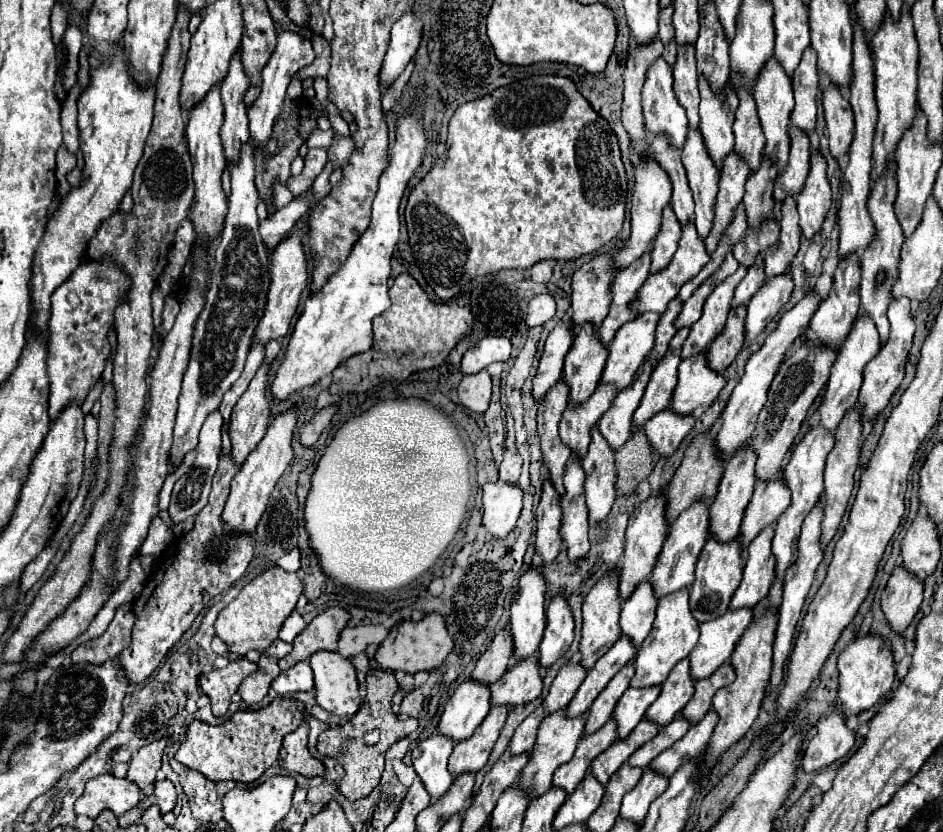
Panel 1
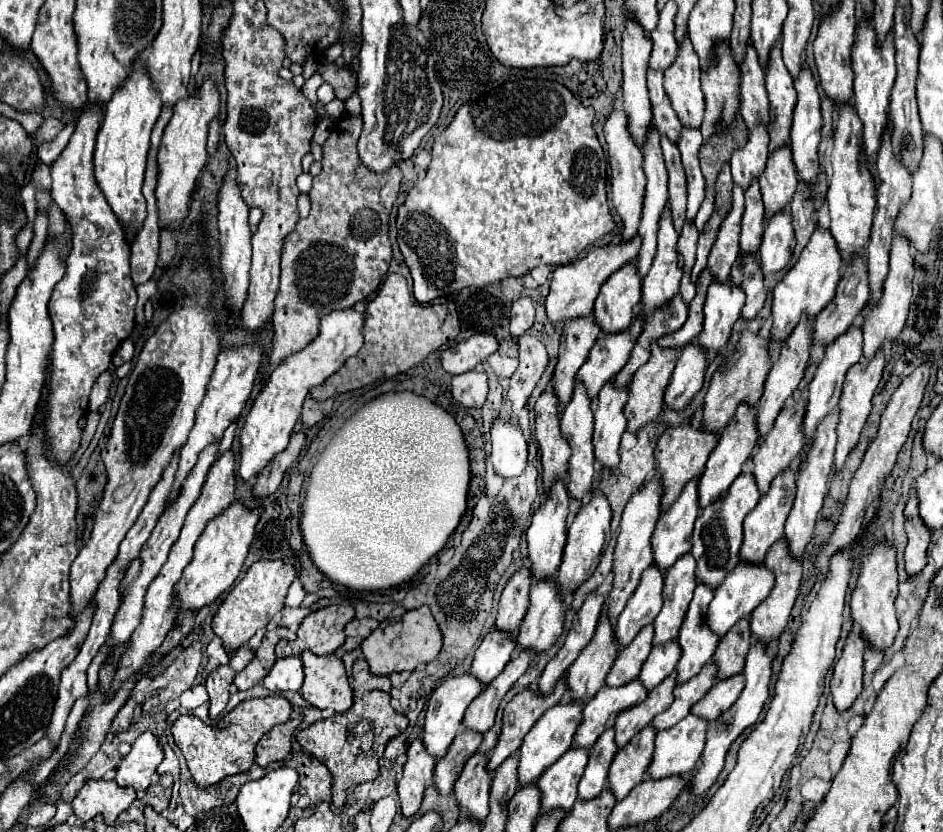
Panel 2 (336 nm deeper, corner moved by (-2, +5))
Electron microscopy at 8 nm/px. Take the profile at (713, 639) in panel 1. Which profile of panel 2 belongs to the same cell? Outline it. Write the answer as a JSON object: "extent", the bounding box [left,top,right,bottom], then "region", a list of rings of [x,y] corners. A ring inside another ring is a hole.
{"extent":[706,563,774,637],"region":[[[738,563],[738,567],[734,571],[730,571],[728,577],[724,579],[724,583],[714,591],[714,599],[712,599],[712,603],[708,607],[708,615],[706,615],[706,623],[708,623],[710,631],[716,633],[718,637],[724,637],[726,631],[730,631],[730,627],[734,627],[734,623],[752,615],[752,611],[770,595],[772,587],[774,587],[774,575],[770,571],[766,571],[764,565]]]}

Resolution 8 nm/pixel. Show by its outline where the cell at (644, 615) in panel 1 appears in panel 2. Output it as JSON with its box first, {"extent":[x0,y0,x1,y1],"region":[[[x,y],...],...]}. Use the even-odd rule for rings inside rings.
{"extent":[652,479,698,571],"region":[[[696,479],[690,481],[676,503],[660,515],[654,535],[652,535],[652,553],[654,565],[660,571],[670,569],[682,555],[686,555],[692,547],[690,535],[694,529],[694,521],[698,517],[698,493]]]}

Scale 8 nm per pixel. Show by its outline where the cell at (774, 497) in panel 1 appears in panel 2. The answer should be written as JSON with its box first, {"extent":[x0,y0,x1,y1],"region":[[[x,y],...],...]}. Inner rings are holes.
{"extent":[752,391,806,493],"region":[[[794,391],[794,405],[792,407],[784,407],[774,423],[774,429],[762,439],[760,449],[754,453],[752,461],[754,461],[754,477],[756,477],[756,485],[760,489],[760,493],[766,493],[770,489],[770,483],[776,475],[780,475],[782,471],[786,471],[790,467],[790,463],[800,455],[800,451],[804,449],[804,435],[802,435],[802,419],[804,419],[804,411],[806,411],[806,393],[804,391]]]}

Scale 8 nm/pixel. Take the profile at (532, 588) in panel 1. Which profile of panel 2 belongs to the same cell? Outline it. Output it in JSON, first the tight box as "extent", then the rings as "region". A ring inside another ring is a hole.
{"extent":[526,483,568,581],"region":[[[554,483],[550,489],[548,499],[540,505],[540,509],[532,517],[532,525],[526,531],[528,539],[528,557],[530,557],[530,571],[536,581],[554,579],[560,563],[562,563],[562,551],[566,545],[566,517],[568,517],[568,491],[564,483]]]}

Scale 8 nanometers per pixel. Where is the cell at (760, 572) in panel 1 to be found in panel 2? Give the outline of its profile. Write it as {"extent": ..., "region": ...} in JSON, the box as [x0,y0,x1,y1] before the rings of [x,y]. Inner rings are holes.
{"extent":[740,469,796,565],"region":[[[786,469],[782,475],[778,475],[774,479],[774,483],[770,485],[770,491],[760,499],[760,503],[748,513],[748,517],[744,519],[744,543],[742,543],[742,549],[740,549],[742,563],[762,565],[768,549],[776,541],[784,539],[784,523],[786,523],[786,519],[792,511],[792,505],[794,505],[794,491],[796,491],[794,471]]]}

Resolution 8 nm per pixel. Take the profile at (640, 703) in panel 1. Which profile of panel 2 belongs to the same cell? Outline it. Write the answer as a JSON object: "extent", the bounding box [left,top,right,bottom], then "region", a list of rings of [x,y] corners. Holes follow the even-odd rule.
{"extent":[638,641,680,691],"region":[[[676,641],[656,645],[652,649],[652,653],[648,655],[648,659],[644,661],[638,679],[642,681],[642,685],[648,691],[652,691],[656,685],[660,685],[674,671],[678,659],[680,659],[680,645]]]}

